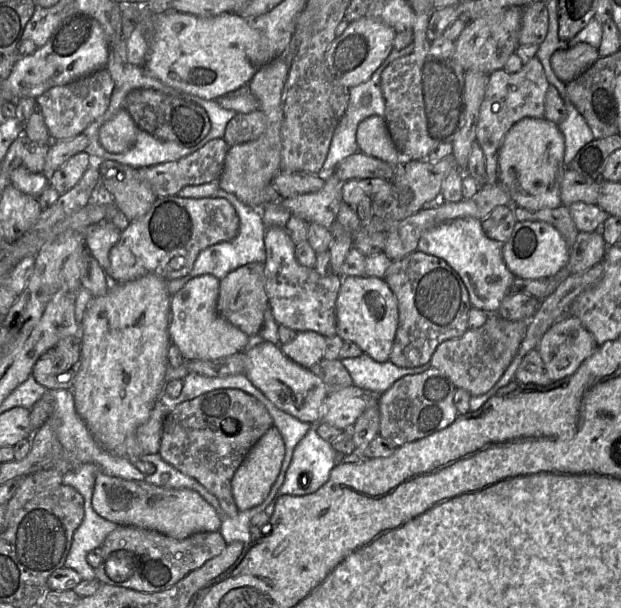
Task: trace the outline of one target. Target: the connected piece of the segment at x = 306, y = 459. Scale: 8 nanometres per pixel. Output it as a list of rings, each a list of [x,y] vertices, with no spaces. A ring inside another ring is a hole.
[[[312,426],[296,445],[284,482],[264,513],[271,517],[276,502],[282,495],[303,496],[316,492],[327,482],[336,464],[337,452]],[[303,474],[308,476],[307,482],[301,481]]]

